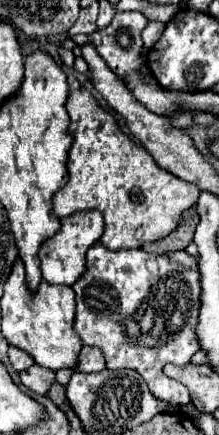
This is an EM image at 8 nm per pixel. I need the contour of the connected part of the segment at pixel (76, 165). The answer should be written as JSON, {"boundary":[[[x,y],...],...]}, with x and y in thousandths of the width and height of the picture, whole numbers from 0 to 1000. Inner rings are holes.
{"boundary":[[[311,221],[301,239],[311,239],[301,253],[320,262],[320,308],[338,313],[338,331],[311,349],[311,418],[237,455],[247,492],[283,501],[356,483],[402,483],[402,478],[457,483],[475,497],[475,538],[457,556],[502,575],[639,570],[667,556],[703,556],[767,543],[804,524],[822,492],[895,469],[913,437],[886,423],[822,414],[776,395],[740,391],[639,331],[603,326],[584,308],[548,303],[530,271],[475,248],[457,248],[420,221],[374,225],[374,239],[365,234],[338,239],[338,221]],[[393,244],[411,248],[411,262],[384,262]]]}

